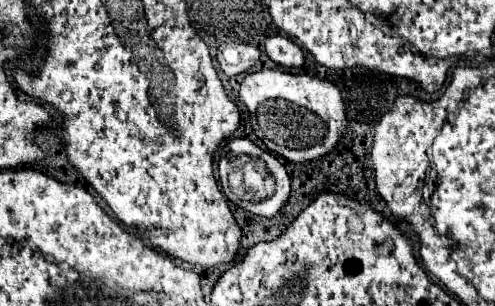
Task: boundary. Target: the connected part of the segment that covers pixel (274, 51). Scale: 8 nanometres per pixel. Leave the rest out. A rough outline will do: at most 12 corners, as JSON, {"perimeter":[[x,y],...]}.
{"perimeter":[[270,36],[266,54],[284,68],[300,68],[304,54],[286,36]]}

